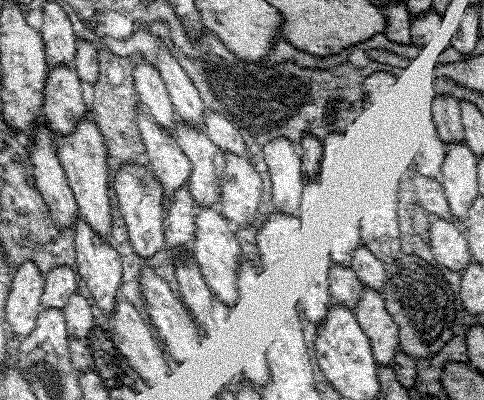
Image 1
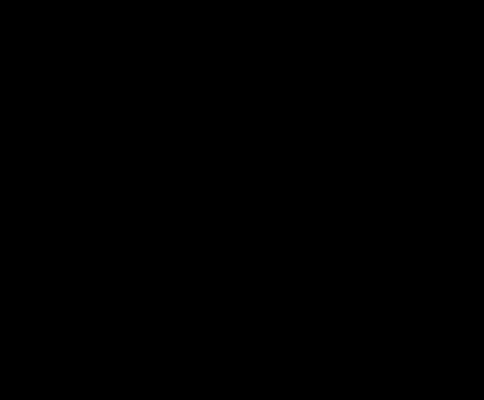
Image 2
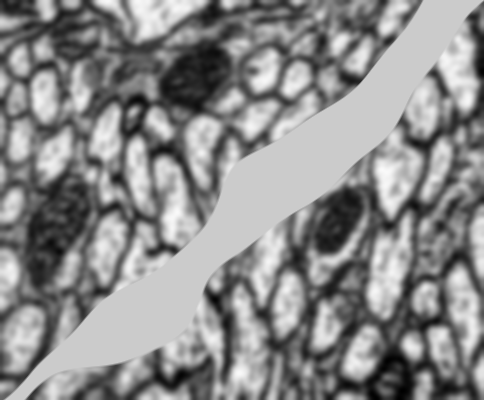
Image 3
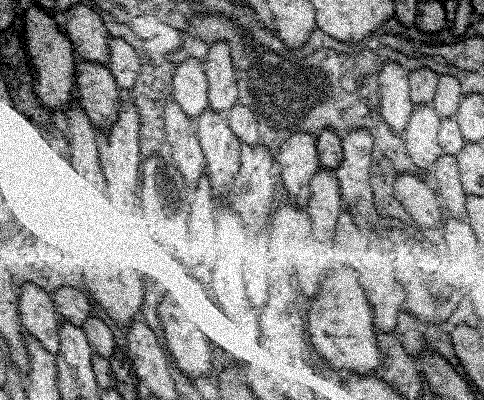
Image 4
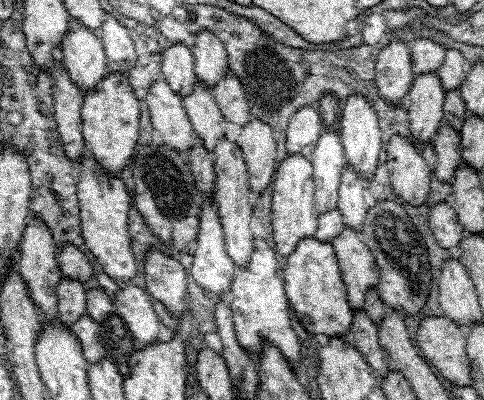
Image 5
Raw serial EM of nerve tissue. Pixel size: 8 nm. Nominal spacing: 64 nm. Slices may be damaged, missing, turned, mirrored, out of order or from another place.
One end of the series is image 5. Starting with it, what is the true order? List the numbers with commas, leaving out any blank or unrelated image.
5, 3, 4, 1

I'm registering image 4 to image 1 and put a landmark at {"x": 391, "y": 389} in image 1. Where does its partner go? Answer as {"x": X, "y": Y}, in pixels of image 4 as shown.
{"x": 399, "y": 366}

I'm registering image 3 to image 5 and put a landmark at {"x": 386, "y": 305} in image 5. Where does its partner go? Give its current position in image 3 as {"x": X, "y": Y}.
{"x": 76, "y": 275}

